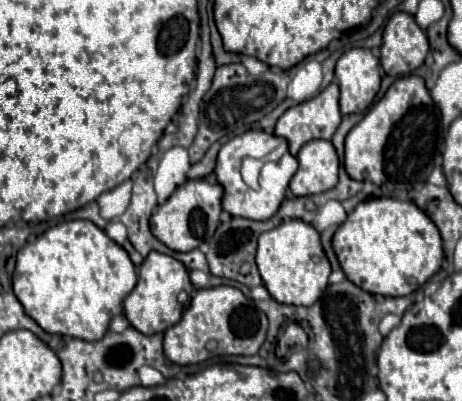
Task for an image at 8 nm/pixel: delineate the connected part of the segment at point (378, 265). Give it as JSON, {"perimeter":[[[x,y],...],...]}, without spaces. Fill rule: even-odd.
{"perimeter":[[[371,198],[357,204],[335,232],[331,244],[347,280],[379,296],[411,294],[441,268],[443,260],[437,226],[413,202],[393,198]]]}

